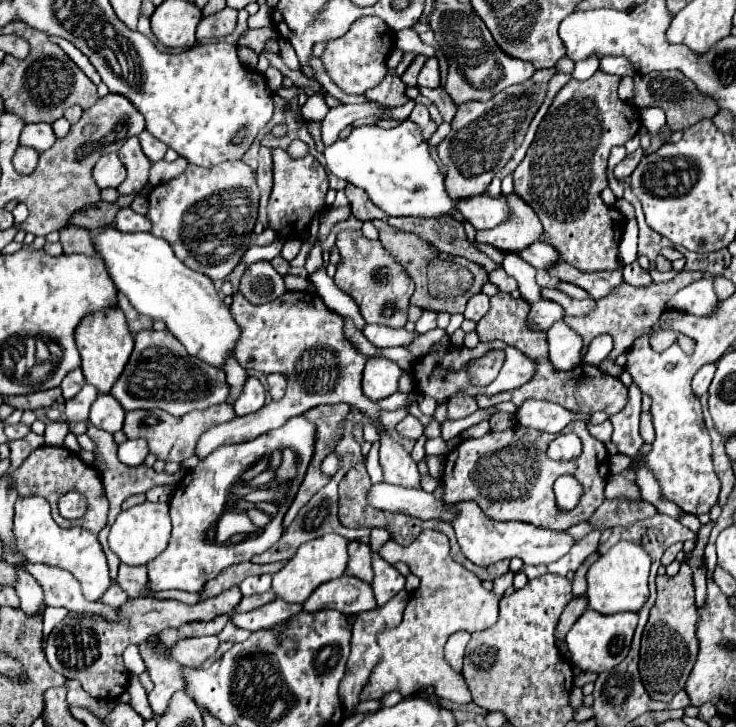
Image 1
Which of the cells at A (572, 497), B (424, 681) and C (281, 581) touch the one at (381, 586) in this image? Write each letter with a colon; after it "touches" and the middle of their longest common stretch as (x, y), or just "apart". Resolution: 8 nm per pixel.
A: apart
B: touches (384, 559)
C: apart

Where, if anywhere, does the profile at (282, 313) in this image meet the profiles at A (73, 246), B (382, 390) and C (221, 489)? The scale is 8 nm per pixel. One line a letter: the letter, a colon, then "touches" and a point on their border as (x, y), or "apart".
A: apart
B: touches (361, 385)
C: touches (251, 439)

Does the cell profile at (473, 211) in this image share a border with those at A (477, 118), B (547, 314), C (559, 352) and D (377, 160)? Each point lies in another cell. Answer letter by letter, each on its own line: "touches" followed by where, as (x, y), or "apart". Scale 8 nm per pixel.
A: touches (471, 197)
B: apart
C: apart
D: touches (460, 211)

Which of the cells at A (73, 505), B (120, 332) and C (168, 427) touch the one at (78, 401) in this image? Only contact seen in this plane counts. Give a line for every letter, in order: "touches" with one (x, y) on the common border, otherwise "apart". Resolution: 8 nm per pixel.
A: apart
B: touches (93, 386)
C: apart

